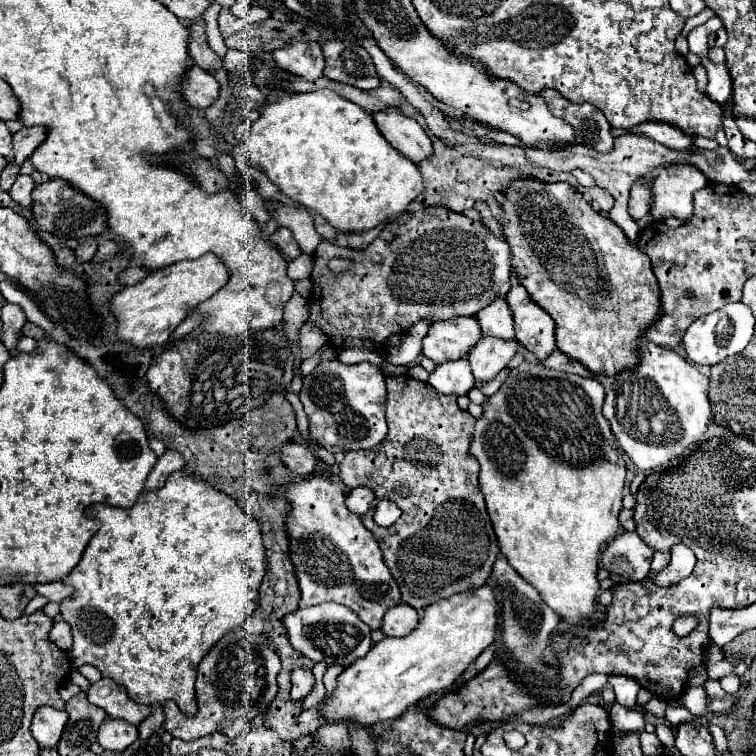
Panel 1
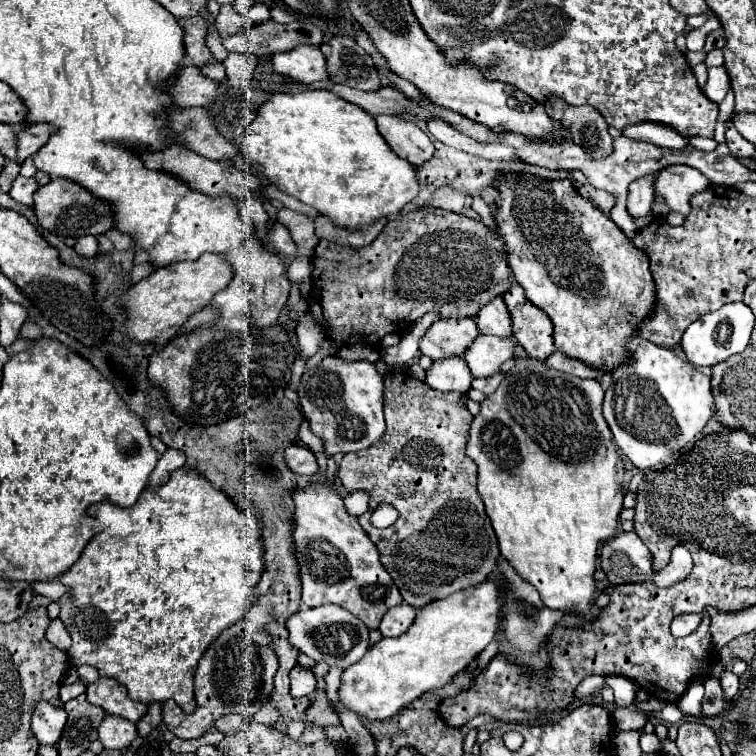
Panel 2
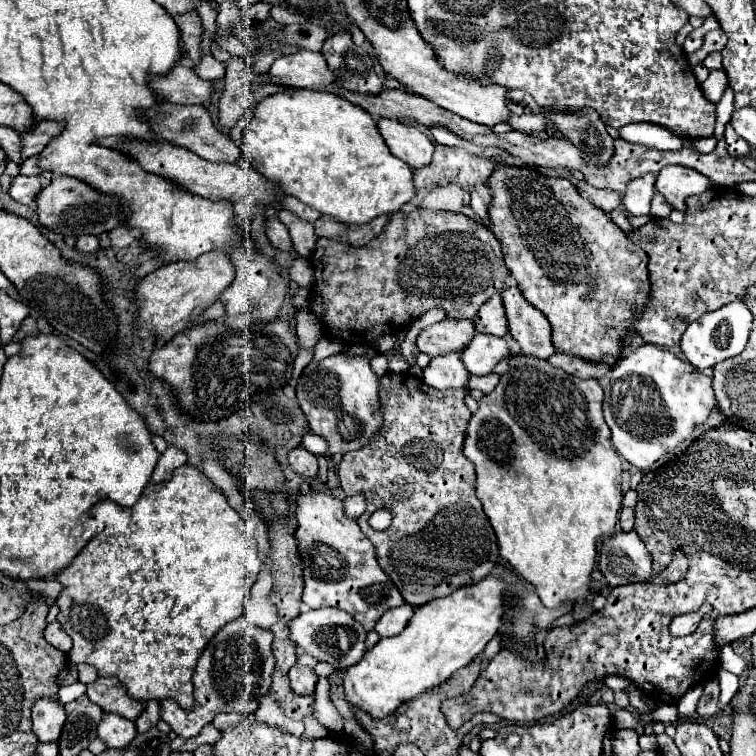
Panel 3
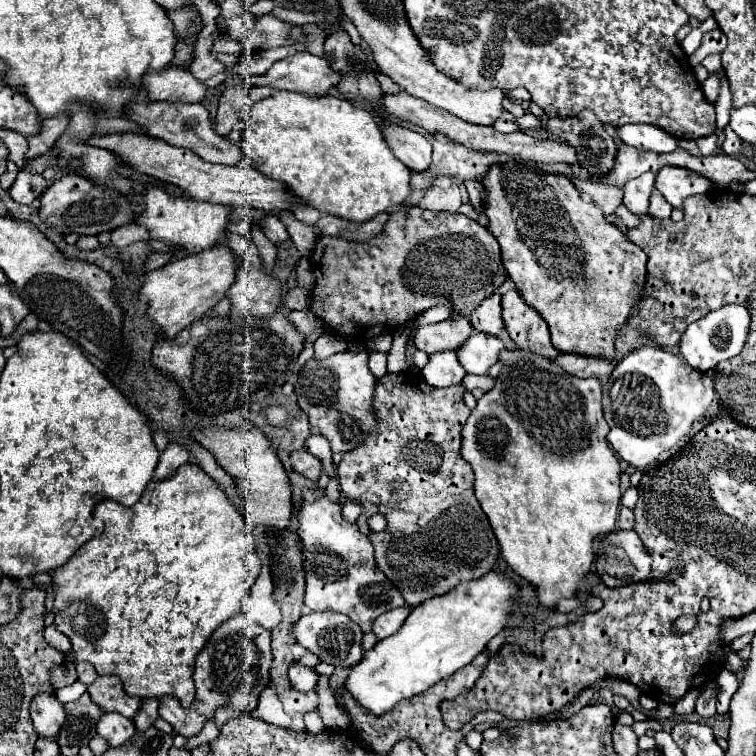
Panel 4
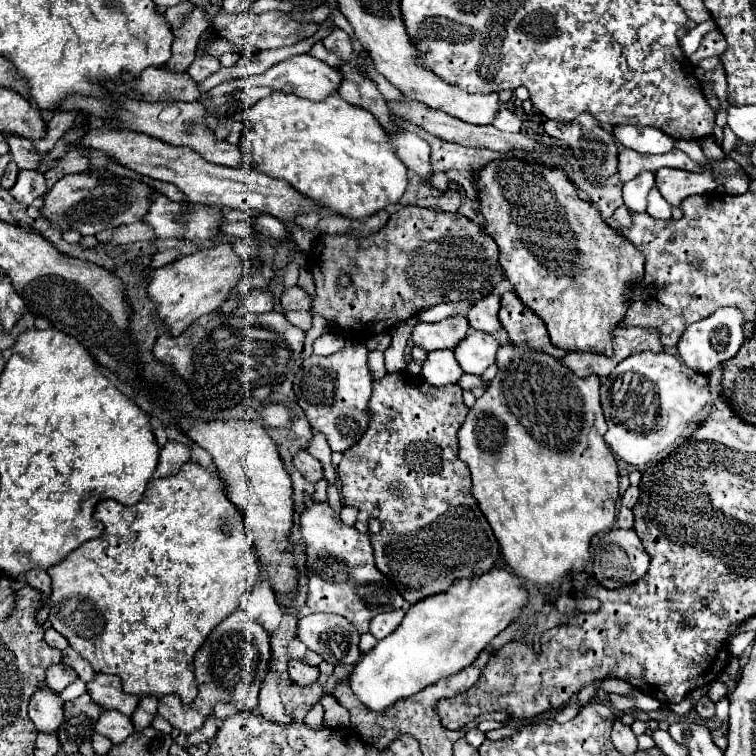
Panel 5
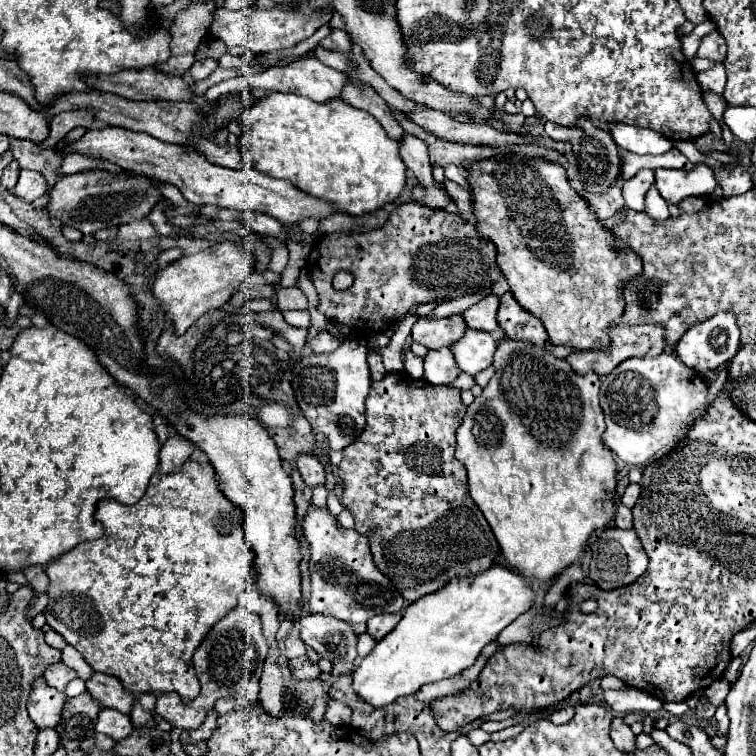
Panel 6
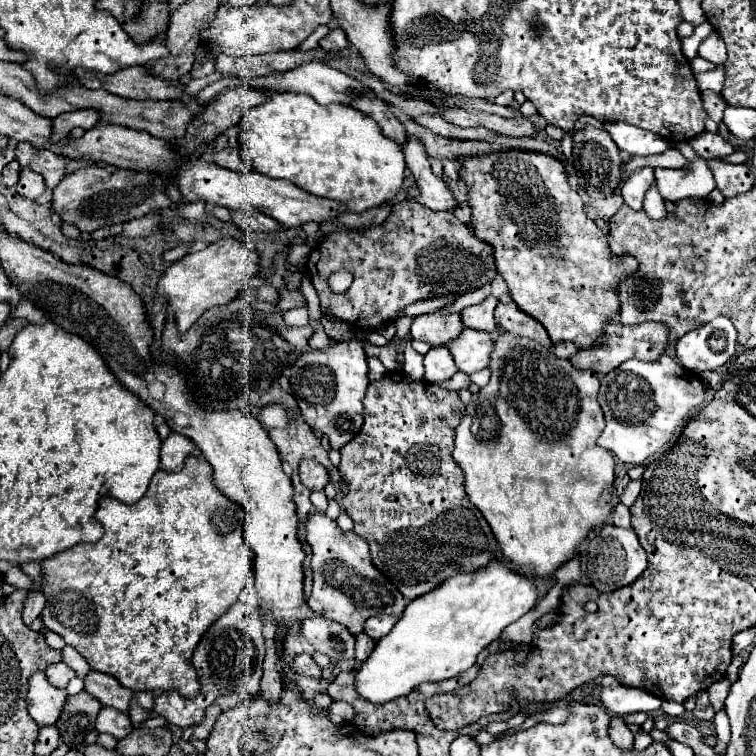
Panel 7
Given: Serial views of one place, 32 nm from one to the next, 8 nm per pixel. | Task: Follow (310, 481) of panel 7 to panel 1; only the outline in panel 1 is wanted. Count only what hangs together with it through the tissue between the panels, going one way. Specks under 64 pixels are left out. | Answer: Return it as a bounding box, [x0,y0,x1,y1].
[282,442,316,476]

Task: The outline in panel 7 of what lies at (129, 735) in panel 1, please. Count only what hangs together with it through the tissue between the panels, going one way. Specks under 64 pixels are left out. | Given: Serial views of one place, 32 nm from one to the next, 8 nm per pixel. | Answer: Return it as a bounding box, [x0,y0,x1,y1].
[96,706,132,740]

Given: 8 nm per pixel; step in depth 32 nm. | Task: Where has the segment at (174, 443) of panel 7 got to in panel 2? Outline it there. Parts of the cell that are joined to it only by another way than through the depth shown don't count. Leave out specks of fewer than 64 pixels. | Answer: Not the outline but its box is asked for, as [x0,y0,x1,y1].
[150,448,186,486]

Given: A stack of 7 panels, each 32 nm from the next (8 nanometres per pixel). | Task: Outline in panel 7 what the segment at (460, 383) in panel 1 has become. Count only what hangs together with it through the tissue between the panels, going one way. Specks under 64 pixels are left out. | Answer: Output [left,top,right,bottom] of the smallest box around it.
[424,346,458,382]

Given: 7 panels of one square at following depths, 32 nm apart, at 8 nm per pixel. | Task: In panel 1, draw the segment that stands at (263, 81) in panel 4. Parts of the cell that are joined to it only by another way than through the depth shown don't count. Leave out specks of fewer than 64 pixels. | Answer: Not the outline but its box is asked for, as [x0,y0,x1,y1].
[274,42,324,80]

